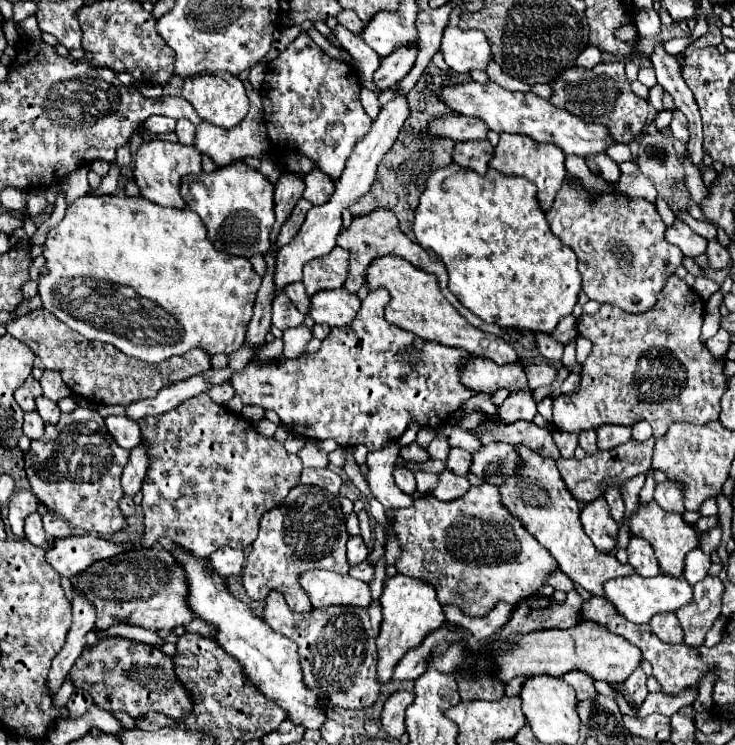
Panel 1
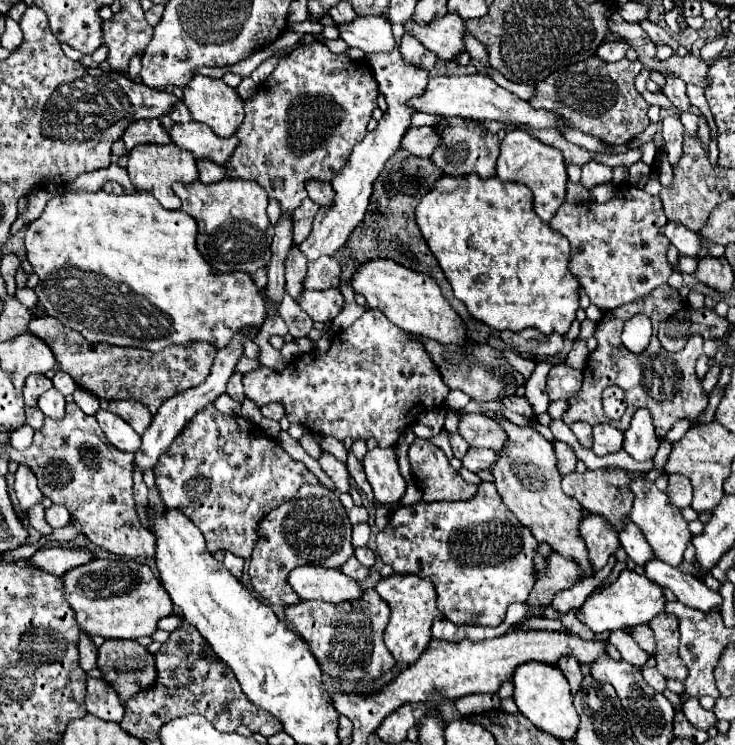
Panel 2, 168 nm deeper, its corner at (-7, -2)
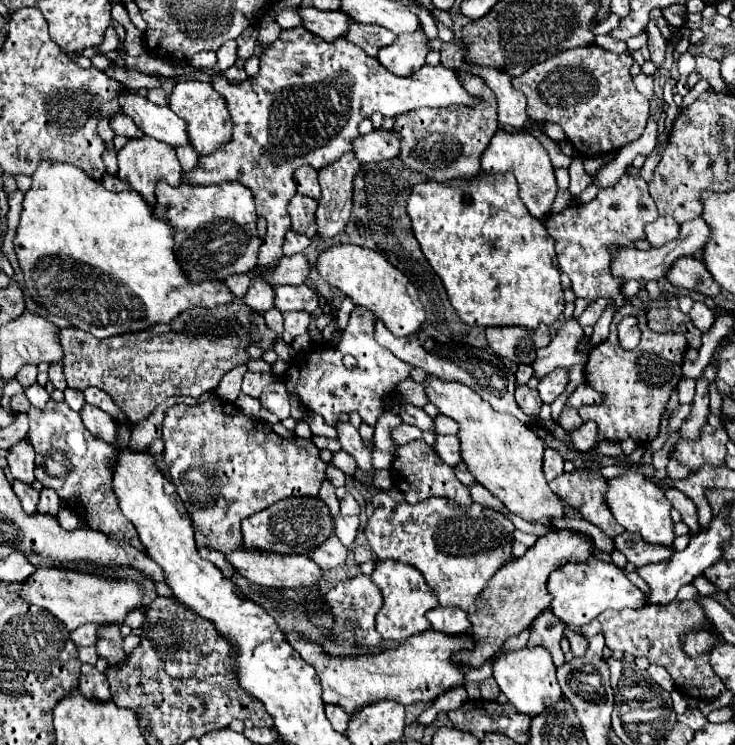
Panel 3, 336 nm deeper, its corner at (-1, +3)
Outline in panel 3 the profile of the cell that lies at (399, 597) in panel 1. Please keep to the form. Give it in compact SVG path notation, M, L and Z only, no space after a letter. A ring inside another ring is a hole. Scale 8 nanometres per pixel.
M376 561L372 579L384 595L384 605L376 615L376 631L384 639L406 641L408 637L430 629L430 623L424 617L424 613L432 607L438 607L438 599L428 587L424 575L416 567L402 561Z

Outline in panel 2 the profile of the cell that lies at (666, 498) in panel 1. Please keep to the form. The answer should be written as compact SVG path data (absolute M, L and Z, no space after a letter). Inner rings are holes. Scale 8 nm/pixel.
M674 474L670 476L670 484L668 484L668 498L670 504L678 506L678 508L688 508L692 502L692 484L686 476Z

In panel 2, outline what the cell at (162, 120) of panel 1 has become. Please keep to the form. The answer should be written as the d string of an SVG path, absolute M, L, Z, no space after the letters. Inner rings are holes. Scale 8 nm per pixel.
M136 120L130 124L122 136L128 150L138 144L152 142L152 144L170 144L170 134L160 124L160 120Z

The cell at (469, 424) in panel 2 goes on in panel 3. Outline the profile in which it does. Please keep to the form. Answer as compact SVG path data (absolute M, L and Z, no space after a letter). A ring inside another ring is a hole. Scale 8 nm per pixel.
M444 415L434 417L434 429L436 433L442 433L442 435L456 435L456 423L452 423L452 419Z

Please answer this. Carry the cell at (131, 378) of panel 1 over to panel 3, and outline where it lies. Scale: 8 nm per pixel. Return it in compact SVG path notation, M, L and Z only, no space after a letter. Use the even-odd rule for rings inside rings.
M242 299L214 309L192 307L168 325L160 323L138 333L108 339L96 339L80 329L60 329L68 387L82 391L94 385L106 391L132 423L146 419L168 397L200 397L214 391L228 371L252 359L262 359L278 339L282 335L268 329L264 315L246 307Z

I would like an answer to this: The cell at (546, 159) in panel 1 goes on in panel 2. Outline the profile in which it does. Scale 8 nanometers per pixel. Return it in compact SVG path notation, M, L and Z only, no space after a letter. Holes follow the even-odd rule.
M508 130L506 138L502 140L500 146L502 146L502 150L500 150L500 156L496 162L496 176L500 180L526 184L534 192L534 212L544 222L548 222L566 200L568 172L566 172L566 162L562 158L562 152L550 144L540 142L538 138L530 136L524 130Z

